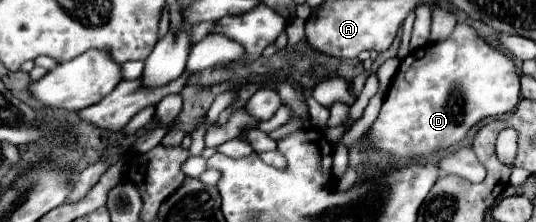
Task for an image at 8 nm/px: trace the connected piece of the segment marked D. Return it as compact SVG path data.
M456 24L448 40L426 44L400 62L380 116L366 138L378 152L388 152L392 158L426 158L460 144L480 120L512 112L518 104L518 94L520 78L514 62L500 50L490 48L472 26Z

